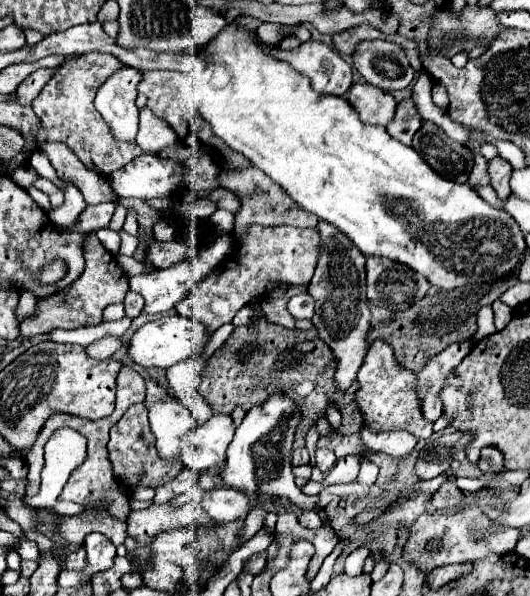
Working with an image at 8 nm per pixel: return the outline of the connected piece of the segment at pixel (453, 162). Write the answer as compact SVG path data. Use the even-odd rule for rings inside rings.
M423 122L411 146L443 178L459 184L469 180L469 174L475 164L473 152L467 146L451 140L437 124Z

